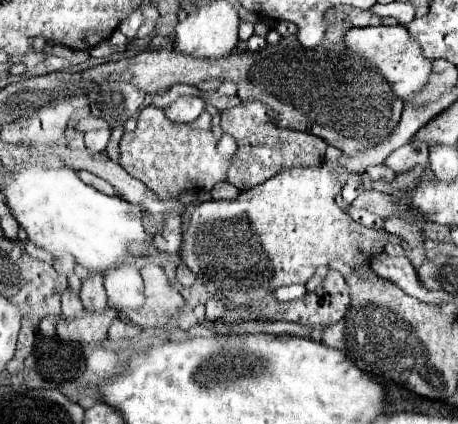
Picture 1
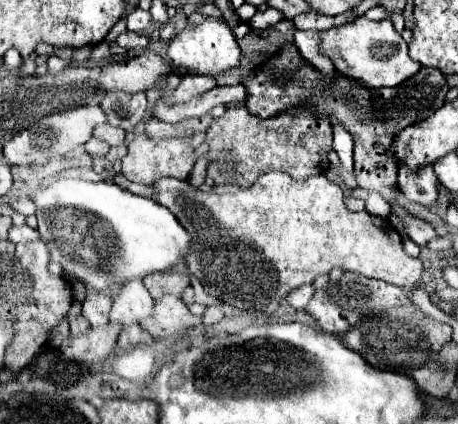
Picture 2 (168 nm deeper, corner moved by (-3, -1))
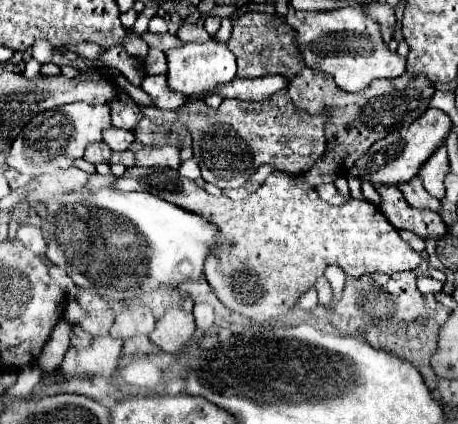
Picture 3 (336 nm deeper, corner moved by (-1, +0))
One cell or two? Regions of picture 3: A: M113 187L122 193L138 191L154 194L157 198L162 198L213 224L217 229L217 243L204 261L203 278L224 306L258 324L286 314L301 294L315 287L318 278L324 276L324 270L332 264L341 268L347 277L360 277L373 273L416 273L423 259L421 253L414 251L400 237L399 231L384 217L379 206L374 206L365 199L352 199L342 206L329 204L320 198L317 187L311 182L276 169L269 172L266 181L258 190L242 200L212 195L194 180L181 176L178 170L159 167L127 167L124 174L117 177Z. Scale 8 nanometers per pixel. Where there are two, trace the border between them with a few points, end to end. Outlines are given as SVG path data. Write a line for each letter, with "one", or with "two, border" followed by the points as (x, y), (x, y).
A: one

